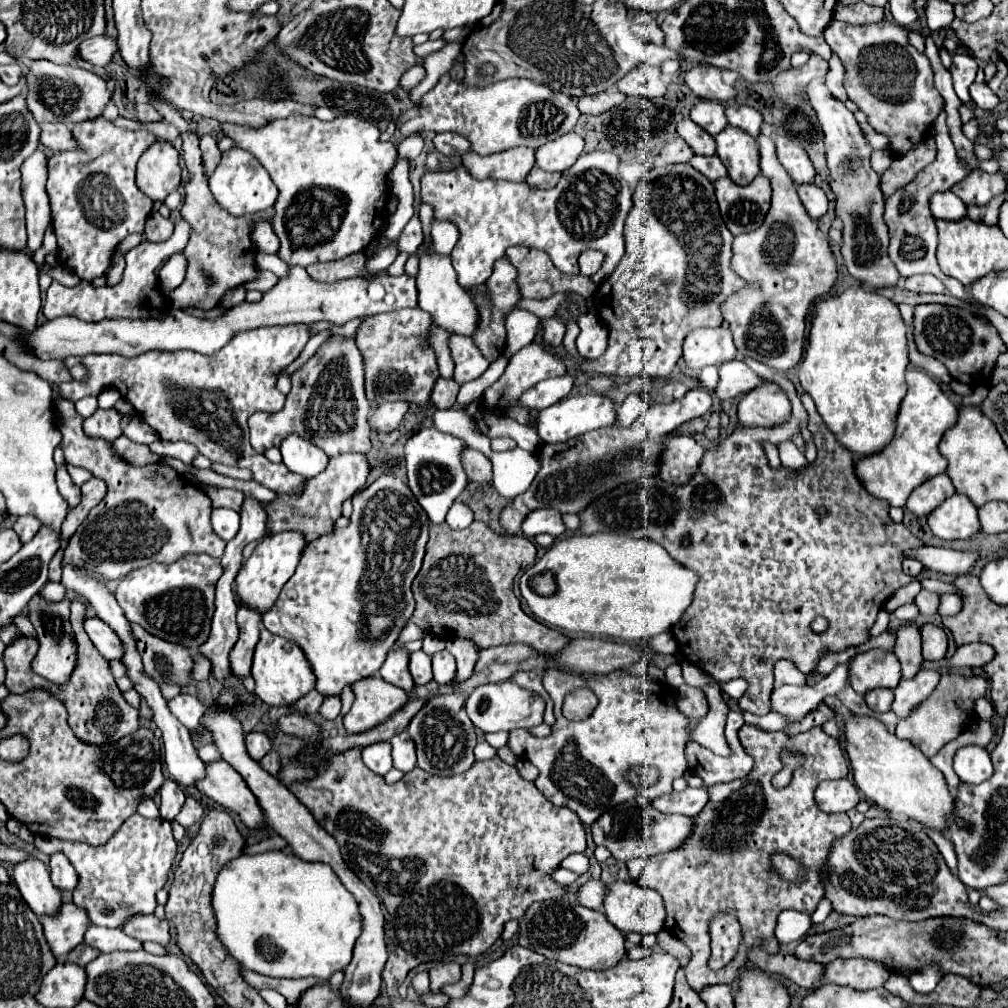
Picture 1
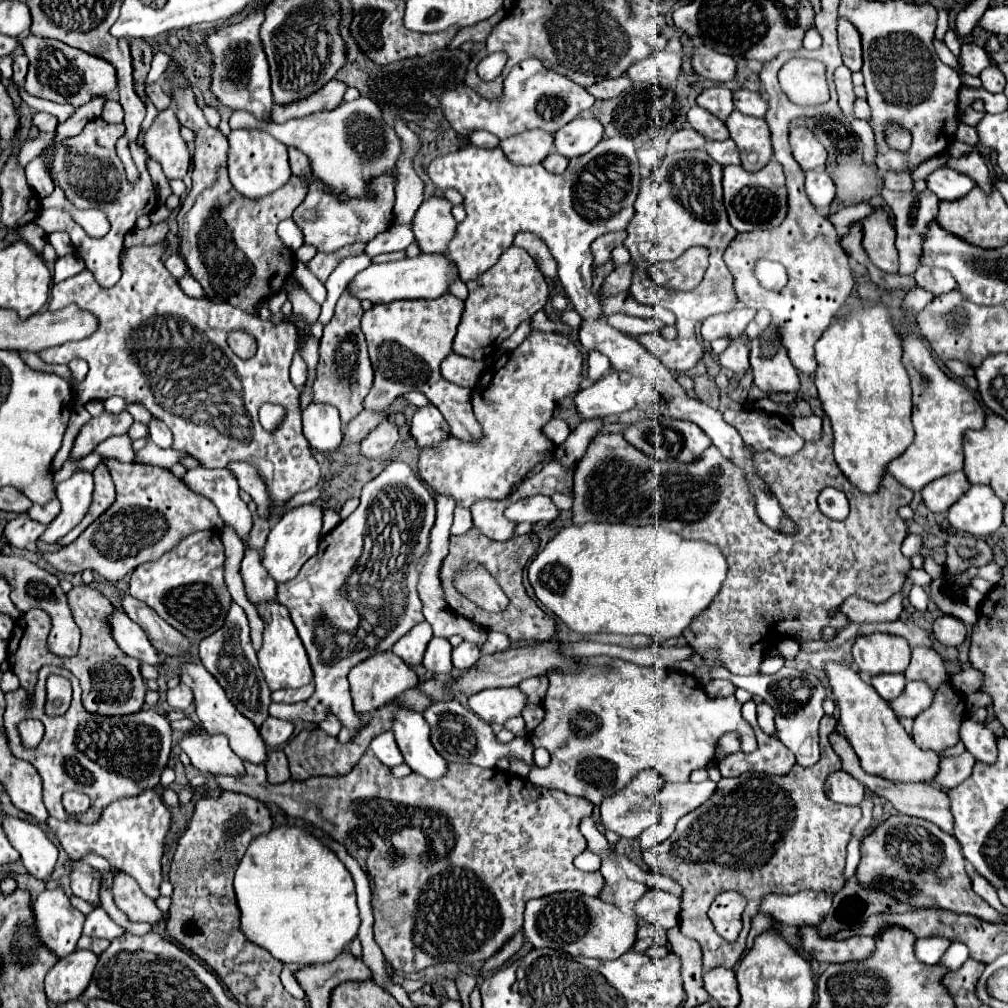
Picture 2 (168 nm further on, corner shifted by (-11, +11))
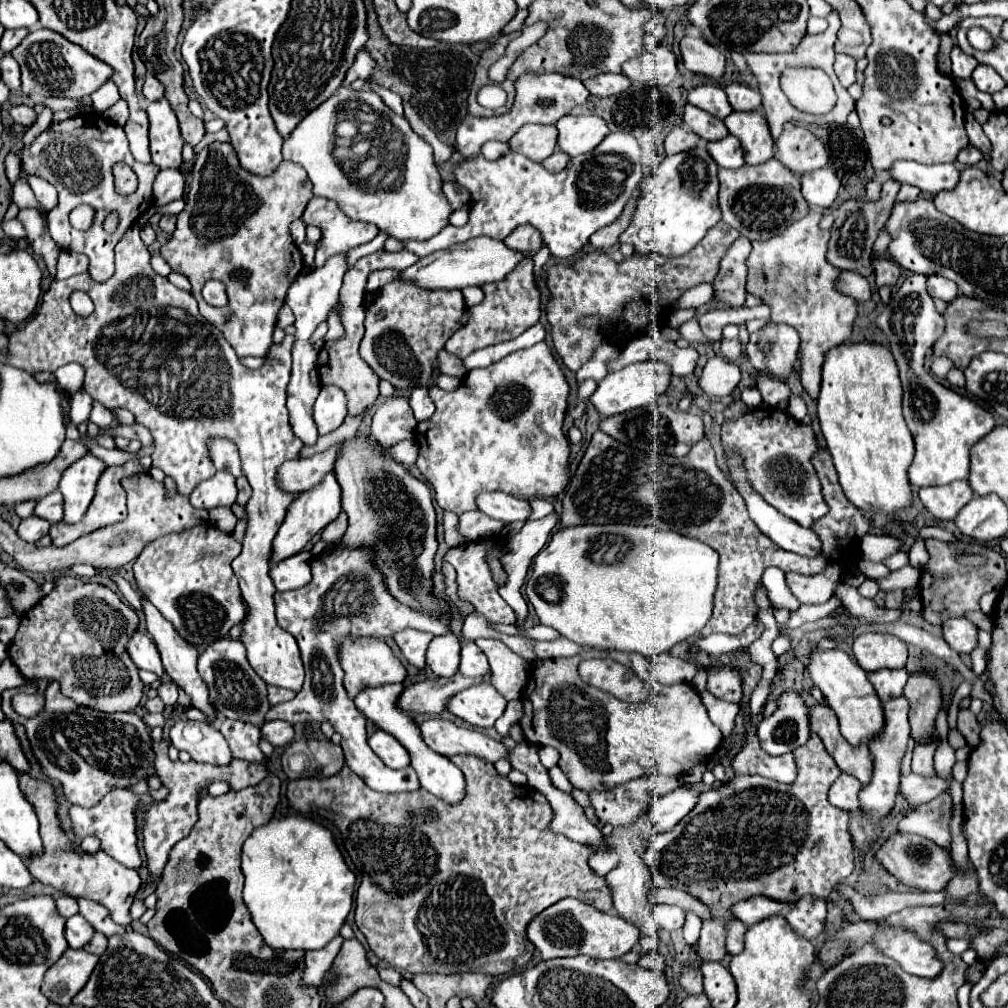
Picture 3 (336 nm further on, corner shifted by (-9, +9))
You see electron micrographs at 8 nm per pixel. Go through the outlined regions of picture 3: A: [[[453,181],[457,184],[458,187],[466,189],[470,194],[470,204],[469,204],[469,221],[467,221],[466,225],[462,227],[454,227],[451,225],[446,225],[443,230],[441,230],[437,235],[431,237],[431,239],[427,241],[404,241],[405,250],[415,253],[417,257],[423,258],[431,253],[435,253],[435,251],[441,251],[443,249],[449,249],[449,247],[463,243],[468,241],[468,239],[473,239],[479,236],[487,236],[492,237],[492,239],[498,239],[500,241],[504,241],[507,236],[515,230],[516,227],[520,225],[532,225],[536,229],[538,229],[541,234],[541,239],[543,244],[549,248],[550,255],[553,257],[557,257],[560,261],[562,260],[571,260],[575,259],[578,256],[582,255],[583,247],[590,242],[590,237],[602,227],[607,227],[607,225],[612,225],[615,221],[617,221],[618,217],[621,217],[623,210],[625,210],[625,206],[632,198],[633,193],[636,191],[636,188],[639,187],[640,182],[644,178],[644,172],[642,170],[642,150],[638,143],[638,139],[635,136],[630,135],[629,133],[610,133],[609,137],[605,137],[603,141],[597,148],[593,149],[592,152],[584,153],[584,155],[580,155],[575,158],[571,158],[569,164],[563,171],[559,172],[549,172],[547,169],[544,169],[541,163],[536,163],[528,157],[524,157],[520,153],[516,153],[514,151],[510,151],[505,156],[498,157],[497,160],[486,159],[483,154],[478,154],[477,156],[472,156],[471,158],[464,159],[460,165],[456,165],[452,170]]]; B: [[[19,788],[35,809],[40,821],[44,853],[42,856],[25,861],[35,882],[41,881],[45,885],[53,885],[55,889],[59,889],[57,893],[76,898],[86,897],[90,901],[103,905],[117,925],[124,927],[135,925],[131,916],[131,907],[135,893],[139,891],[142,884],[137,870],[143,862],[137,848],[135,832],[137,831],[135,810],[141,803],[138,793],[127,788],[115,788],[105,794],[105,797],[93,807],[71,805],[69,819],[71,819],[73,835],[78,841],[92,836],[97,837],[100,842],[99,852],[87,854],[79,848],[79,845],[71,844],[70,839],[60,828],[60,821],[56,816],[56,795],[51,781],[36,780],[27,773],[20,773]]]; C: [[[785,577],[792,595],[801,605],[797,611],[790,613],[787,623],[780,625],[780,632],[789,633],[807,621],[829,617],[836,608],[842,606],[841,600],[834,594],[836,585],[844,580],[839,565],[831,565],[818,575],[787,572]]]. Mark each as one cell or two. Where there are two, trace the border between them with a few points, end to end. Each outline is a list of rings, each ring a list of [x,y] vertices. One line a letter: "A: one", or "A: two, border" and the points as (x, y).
A: one
B: two, border (100, 850), (106, 852), (127, 867), (136, 870)
C: two, border (834, 595), (821, 603), (801, 604)

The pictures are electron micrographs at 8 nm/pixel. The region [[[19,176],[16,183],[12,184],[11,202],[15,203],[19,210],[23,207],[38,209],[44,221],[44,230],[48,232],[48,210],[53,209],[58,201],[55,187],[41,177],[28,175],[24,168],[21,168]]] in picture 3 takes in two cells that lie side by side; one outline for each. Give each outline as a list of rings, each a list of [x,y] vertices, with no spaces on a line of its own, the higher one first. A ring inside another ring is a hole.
[[[21,168],[19,176],[16,183],[12,184],[11,202],[15,203],[19,207],[19,210],[23,207],[38,209],[42,220],[44,221],[44,230],[48,232],[48,210],[43,208],[39,201],[36,200],[37,198],[27,182],[28,174],[24,171],[24,168]]]
[[[28,175],[27,182],[43,208],[50,210],[57,205],[58,193],[49,181],[35,175]]]

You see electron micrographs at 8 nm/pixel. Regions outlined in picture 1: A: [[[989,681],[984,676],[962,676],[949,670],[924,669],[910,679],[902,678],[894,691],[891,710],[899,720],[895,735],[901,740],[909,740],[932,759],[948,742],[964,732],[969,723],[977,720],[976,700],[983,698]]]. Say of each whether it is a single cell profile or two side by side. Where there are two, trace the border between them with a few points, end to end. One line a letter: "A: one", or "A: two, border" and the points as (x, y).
A: two, border (942, 672), (939, 681), (929, 695), (920, 701), (907, 715), (899, 718)

